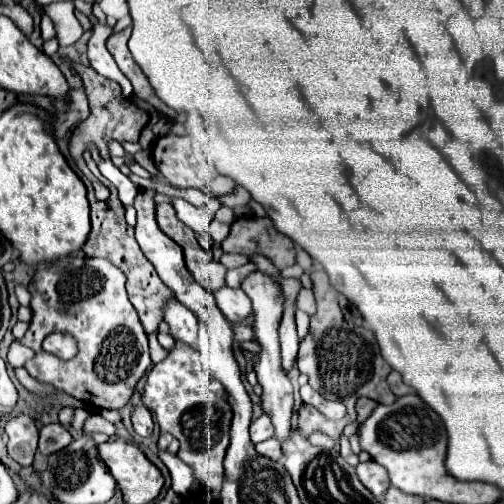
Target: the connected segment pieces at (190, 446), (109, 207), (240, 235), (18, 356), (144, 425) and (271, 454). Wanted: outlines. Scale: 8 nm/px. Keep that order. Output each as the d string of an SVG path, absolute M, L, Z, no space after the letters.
M177 344L169 358L161 364L155 364L147 374L141 400L151 412L155 412L161 432L171 432L179 440L179 458L191 466L195 476L193 492L221 492L223 458L229 446L229 426L233 418L225 396L225 388L207 376L207 372L201 368L199 354L195 350L191 354L187 344Z
M85 154L85 162L91 168L91 172L110 190L109 200L107 202L99 202L93 194L93 186L87 180L87 200L91 204L91 234L83 246L83 252L87 256L99 256L99 258L107 258L111 260L117 268L123 270L123 274L127 276L127 296L131 300L131 304L135 306L141 324L145 328L147 334L157 332L159 322L163 320L163 308L167 304L167 300L173 298L171 290L167 290L163 286L163 282L159 280L159 276L155 276L155 268L151 268L151 264L147 264L147 258L143 256L135 236L133 236L133 228L129 228L129 224L125 222L125 206L119 202L117 198L117 190L115 187L97 170L97 164L92 155Z
M239 216L227 240L223 240L223 252L235 254L263 254L269 258L277 270L295 264L295 244L285 234L277 232L271 218Z
M11 344L9 346L9 354L7 354L7 362L17 368L17 366L23 366L27 360L31 360L35 356L35 352L23 344Z
M133 406L131 408L131 422L133 422L133 428L139 436L143 436L143 438L151 436L153 418L151 418L151 412L145 406Z
M269 438L267 442L259 442L257 444L257 452L261 456L271 458L271 460L279 460L281 458L281 442L277 438Z

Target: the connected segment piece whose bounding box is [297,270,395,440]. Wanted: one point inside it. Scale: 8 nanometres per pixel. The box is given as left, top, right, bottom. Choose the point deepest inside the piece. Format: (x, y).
(343, 362)

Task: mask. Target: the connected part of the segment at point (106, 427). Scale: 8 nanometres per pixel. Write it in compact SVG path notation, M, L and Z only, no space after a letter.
M91 414L85 424L83 424L83 432L103 432L103 434L109 434L113 436L115 434L115 426L111 422L107 422L101 414Z

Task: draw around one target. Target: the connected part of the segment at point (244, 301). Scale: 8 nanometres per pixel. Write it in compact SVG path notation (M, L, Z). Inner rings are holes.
M221 288L221 292L215 292L217 298L217 306L219 310L225 314L225 318L231 324L239 324L245 322L251 314L251 300L247 298L247 294L241 288Z

